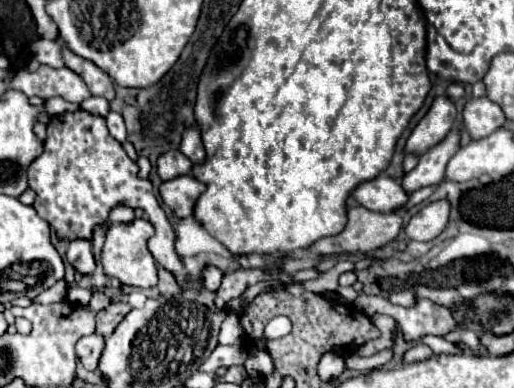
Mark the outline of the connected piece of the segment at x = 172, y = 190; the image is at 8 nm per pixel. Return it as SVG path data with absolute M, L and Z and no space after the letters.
M191 174L179 176L175 180L161 184L161 198L173 210L177 218L187 218L193 214L197 198L203 194L205 186Z

